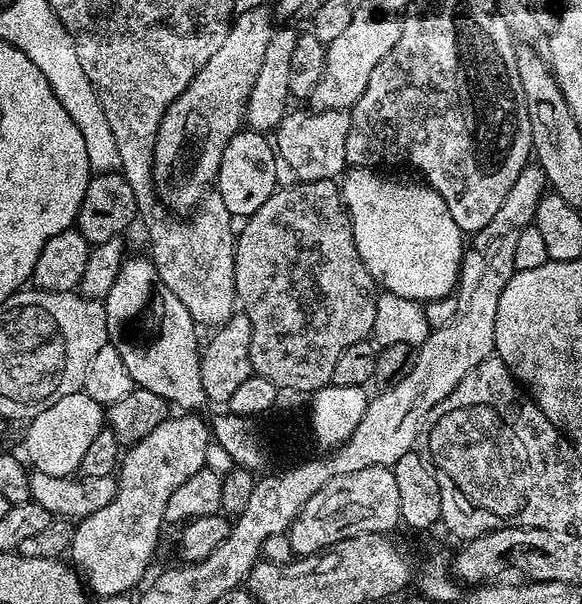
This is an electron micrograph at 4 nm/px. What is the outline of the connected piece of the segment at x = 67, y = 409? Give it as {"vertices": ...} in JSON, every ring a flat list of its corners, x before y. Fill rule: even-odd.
{"vertices":[[82,391,74,395,66,395,66,399,58,399,52,409,42,411,37,417,27,422,28,457,26,461,35,472,70,477,79,470,82,455,90,448,94,435,105,428,105,410,90,395]]}

